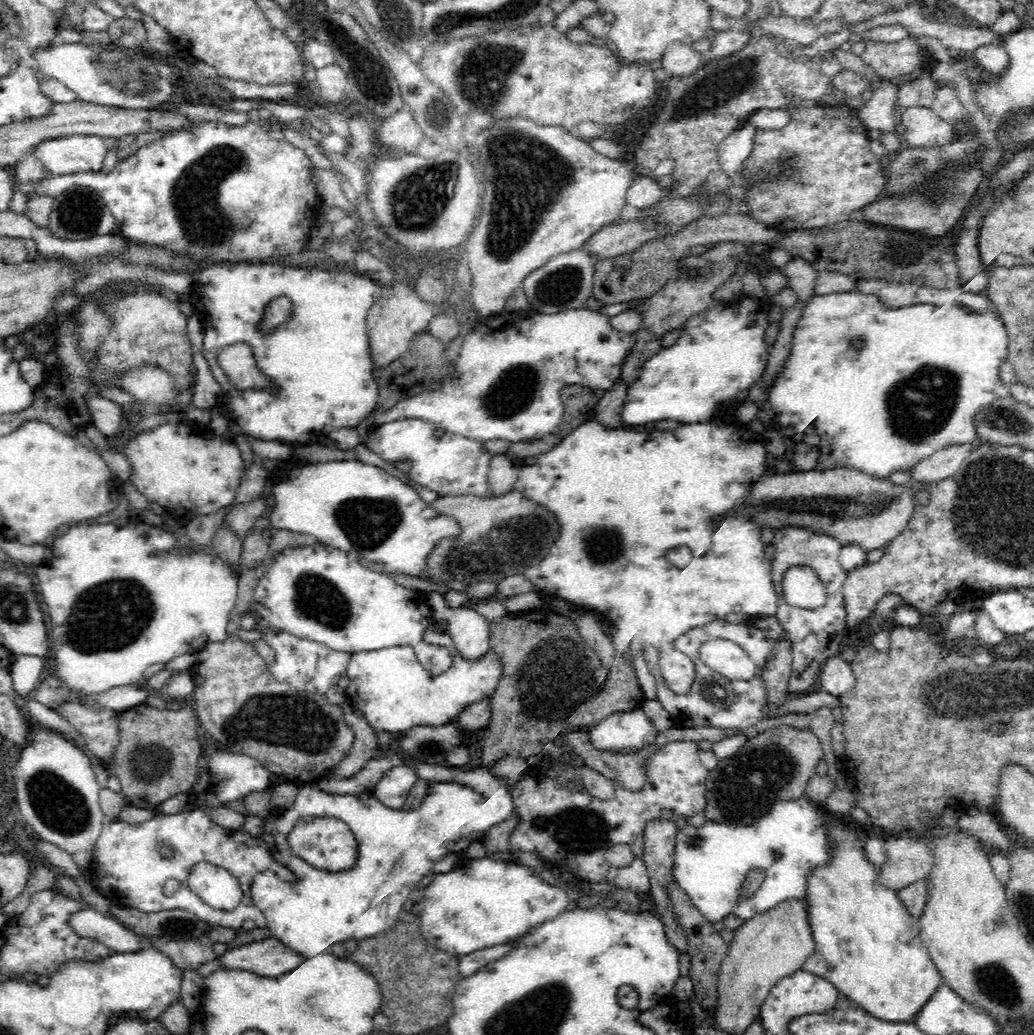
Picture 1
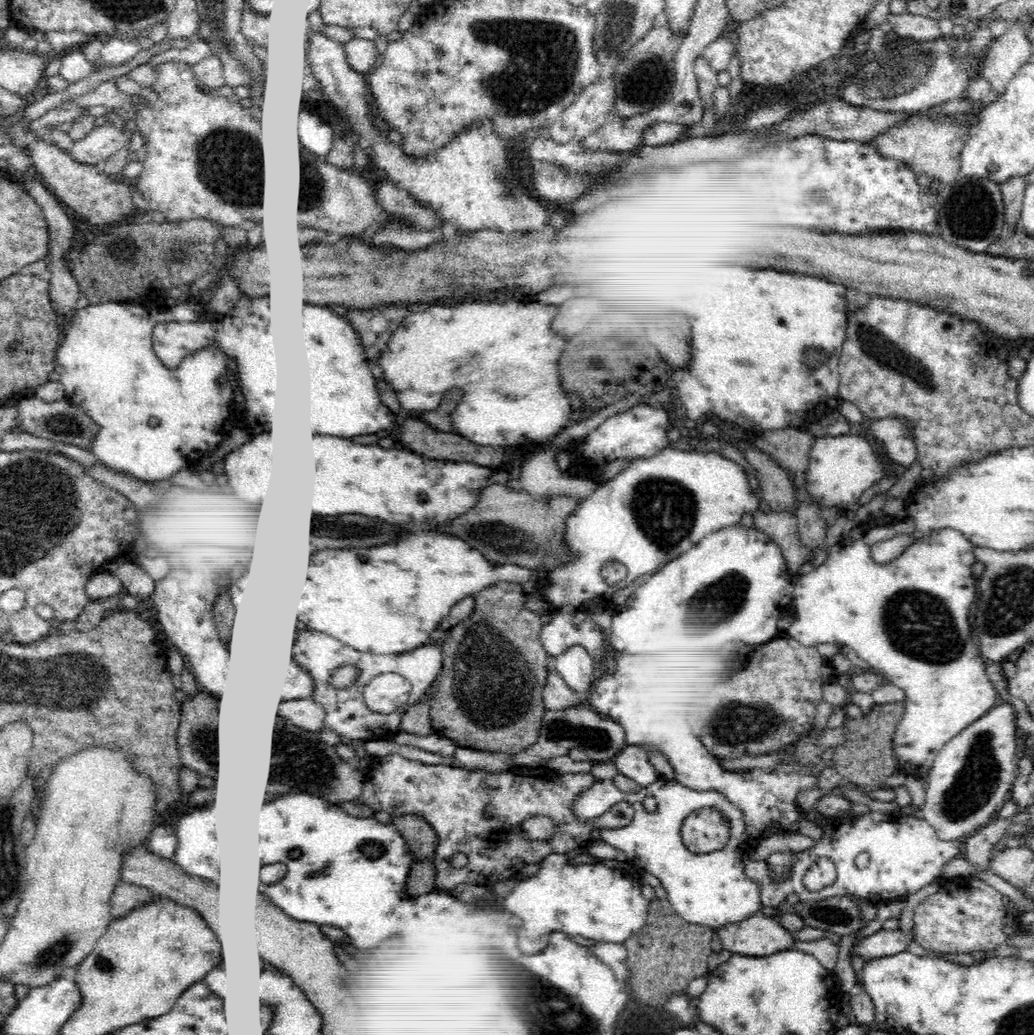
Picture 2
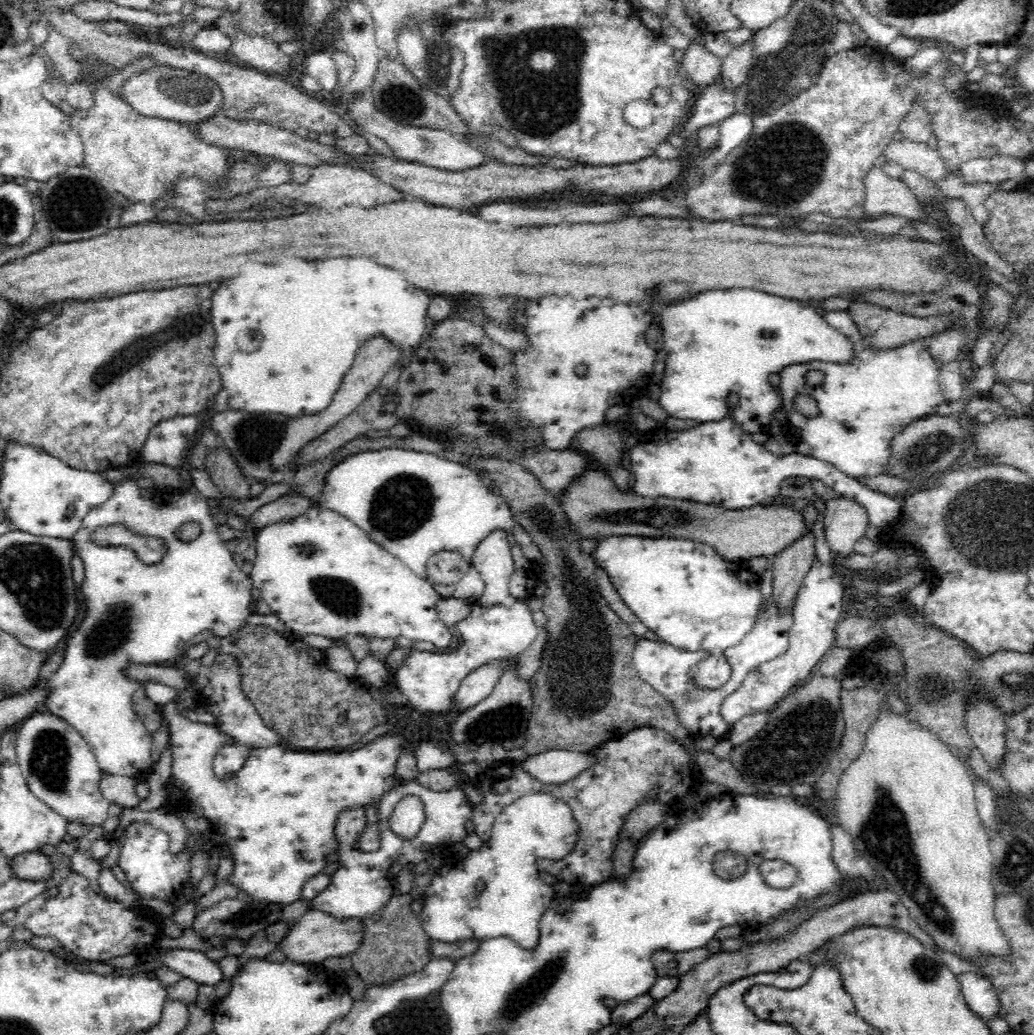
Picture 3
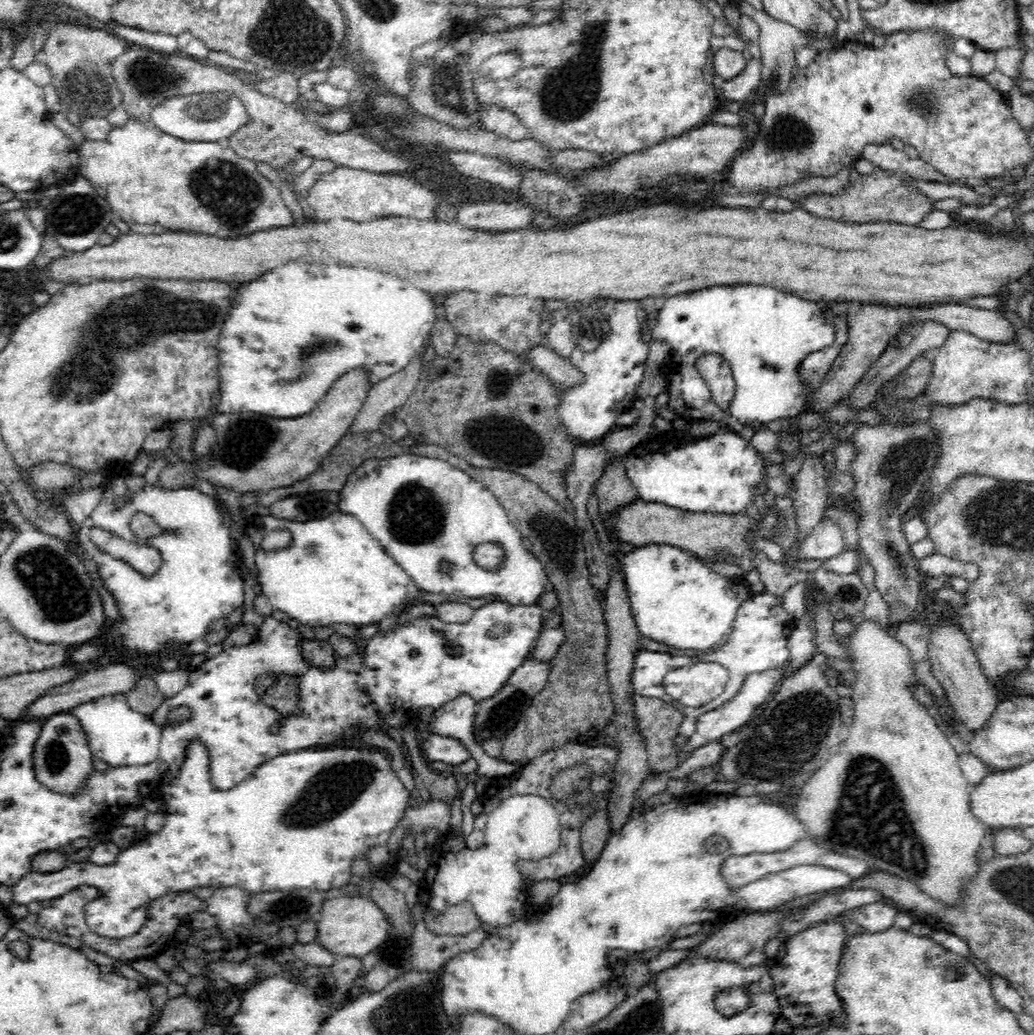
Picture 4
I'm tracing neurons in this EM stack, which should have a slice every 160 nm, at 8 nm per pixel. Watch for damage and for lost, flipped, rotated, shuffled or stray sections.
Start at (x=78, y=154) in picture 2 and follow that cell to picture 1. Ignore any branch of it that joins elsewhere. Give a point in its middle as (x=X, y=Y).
(x=924, y=128)

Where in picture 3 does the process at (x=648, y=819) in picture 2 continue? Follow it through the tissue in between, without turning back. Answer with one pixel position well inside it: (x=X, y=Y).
(x=362, y=884)

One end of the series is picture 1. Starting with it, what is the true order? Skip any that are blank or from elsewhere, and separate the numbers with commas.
1, 2, 3, 4

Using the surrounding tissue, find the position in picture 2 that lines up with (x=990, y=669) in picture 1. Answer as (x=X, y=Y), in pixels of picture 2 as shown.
(x=30, y=657)

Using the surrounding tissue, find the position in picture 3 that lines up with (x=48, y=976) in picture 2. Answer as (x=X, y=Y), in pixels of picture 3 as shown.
(x=976, y=977)

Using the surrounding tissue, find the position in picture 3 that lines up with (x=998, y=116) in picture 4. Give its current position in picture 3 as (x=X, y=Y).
(x=1018, y=114)

